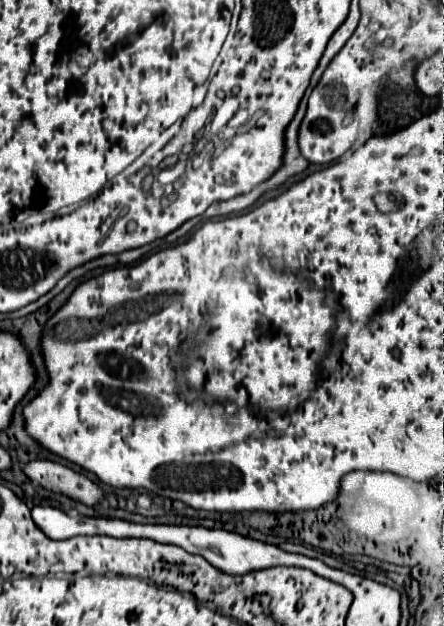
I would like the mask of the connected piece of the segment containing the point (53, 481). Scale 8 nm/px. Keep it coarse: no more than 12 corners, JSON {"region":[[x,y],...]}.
{"region":[[31,462],[25,474],[87,506],[103,500],[97,484],[57,462]]}

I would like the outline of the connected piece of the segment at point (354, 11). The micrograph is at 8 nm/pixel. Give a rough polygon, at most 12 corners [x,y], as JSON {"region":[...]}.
{"region":[[359,2],[351,12],[343,26],[331,36],[325,52],[327,64],[343,48],[359,22]]}

